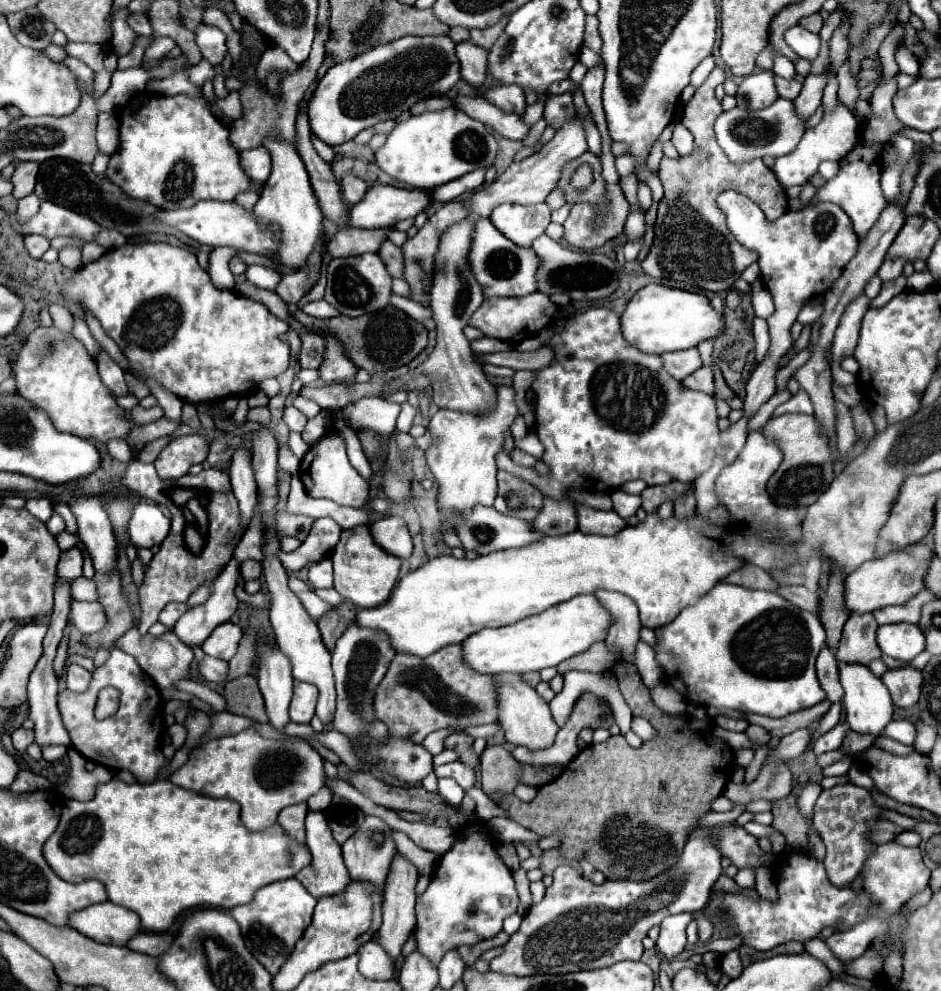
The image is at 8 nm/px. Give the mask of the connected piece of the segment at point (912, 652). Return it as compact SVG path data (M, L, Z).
M887 624L877 630L877 644L883 654L909 662L925 648L925 636L917 624Z

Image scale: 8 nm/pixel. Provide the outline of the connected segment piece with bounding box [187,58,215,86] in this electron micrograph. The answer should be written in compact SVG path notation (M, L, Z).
M203 58L199 64L195 64L191 70L187 70L191 74L191 82L197 84L197 86L203 86L205 78L215 78L215 72L213 72L213 66L207 64L207 60Z

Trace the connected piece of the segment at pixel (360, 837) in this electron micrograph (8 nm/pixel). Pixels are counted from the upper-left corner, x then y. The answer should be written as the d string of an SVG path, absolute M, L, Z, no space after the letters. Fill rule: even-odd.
M367 816L357 832L343 844L343 858L349 876L359 882L371 882L381 888L389 862L395 854L391 828L377 816Z

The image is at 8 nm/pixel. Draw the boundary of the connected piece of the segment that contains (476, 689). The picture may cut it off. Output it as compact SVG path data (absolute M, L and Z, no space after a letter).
M461 646L441 648L439 652L435 652L433 656L427 656L427 658L395 656L385 678L377 686L375 712L377 712L377 718L387 724L391 736L407 738L415 744L421 744L427 734L441 730L441 728L465 730L469 726L497 722L499 720L499 716L497 716L497 686L491 676L477 674L461 662Z

